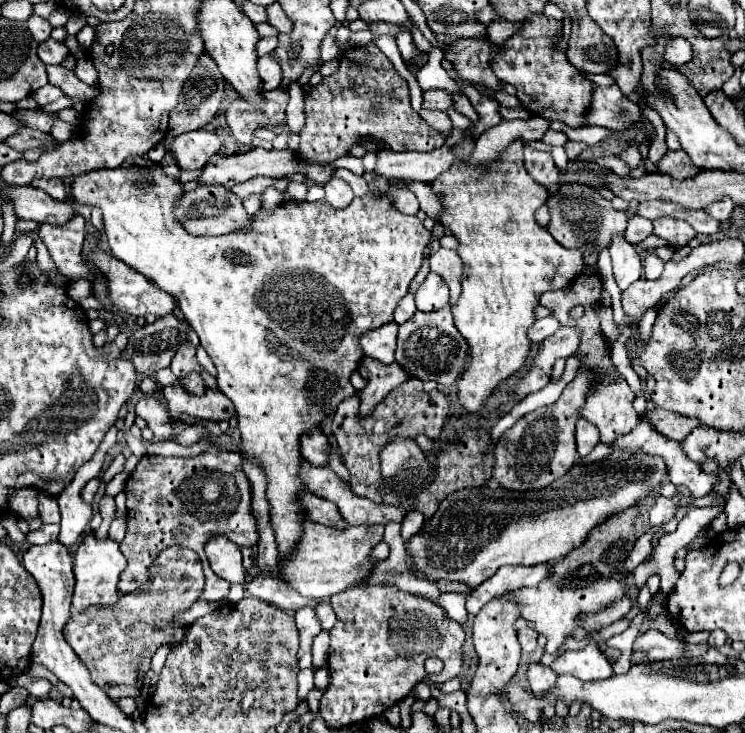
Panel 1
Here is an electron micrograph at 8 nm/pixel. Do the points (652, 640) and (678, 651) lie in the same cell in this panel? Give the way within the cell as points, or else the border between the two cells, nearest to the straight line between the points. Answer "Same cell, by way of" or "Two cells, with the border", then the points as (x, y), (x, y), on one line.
Same cell, by way of (665, 643)

